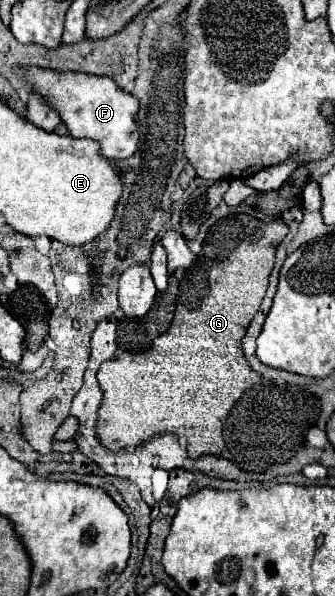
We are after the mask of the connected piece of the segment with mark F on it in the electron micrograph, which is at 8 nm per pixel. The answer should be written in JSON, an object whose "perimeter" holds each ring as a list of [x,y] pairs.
{"perimeter":[[[34,67],[26,73],[26,79],[32,83],[34,93],[42,95],[68,125],[72,137],[88,137],[100,143],[100,153],[108,159],[128,159],[138,151],[140,145],[140,127],[138,127],[138,109],[140,103],[134,95],[122,91],[110,77],[90,77],[86,73],[64,73],[44,71]]]}

